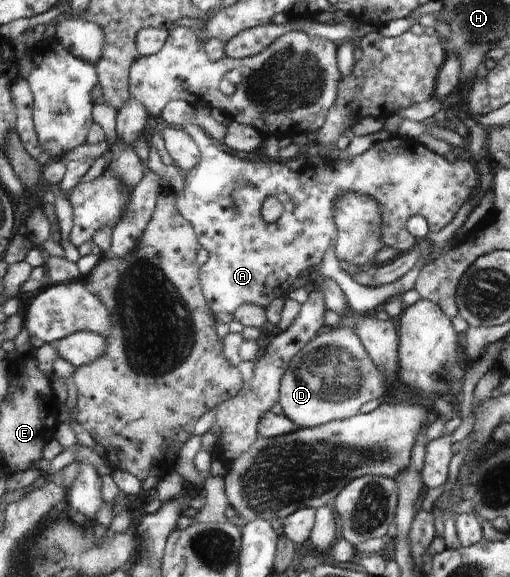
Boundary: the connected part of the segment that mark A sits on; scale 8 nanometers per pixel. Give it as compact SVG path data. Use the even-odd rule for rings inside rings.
M183 124L180 128L196 143L200 160L191 172L184 174L185 182L183 190L176 197L176 208L192 225L200 247L209 252L209 260L200 266L197 278L203 297L213 314L234 314L241 304L255 304L266 309L274 298L286 298L301 272L319 265L325 250L329 246L335 246L335 204L343 192L359 192L377 200L383 220L383 224L380 224L381 242L383 246L395 248L397 255L400 255L414 249L419 242L406 228L406 222L411 217L422 216L429 224L429 231L437 233L451 223L480 186L479 172L465 158L448 162L444 156L431 152L418 139L410 140L397 133L378 137L373 146L359 156L339 160L339 172L331 162L294 172L280 160L245 160L223 152L197 124ZM269 197L277 198L283 204L281 218L271 223L265 222L261 217L262 203Z

